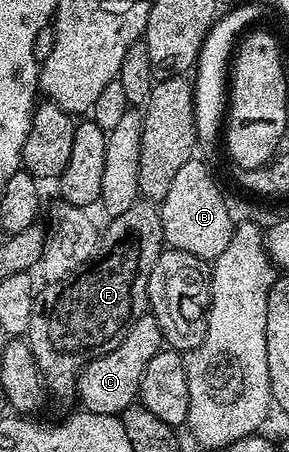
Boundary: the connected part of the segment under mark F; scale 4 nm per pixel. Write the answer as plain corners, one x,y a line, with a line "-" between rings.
139,202
131,206
127,214
112,217
108,223
100,233
97,253
72,279
54,287
57,289
42,304
40,301
39,310
34,311
27,333
29,345
35,354
35,362
45,374
46,389
52,395
54,392
61,400
74,399
81,369
87,367
97,356
107,354
120,346
129,332
129,327
139,316
146,315
149,308
151,266
155,266
165,244
160,211
152,203

